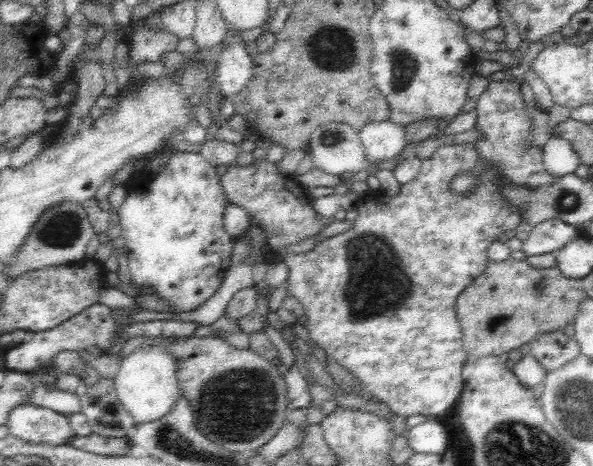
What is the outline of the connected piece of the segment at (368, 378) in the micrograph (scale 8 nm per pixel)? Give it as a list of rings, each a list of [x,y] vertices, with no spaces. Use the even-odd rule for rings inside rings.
[[[471,142],[466,144],[444,145],[438,148],[430,157],[423,159],[418,175],[408,183],[401,184],[396,195],[378,197],[373,193],[363,194],[357,202],[358,213],[351,221],[349,229],[336,234],[322,238],[316,242],[312,249],[306,253],[290,253],[282,259],[281,263],[288,269],[288,277],[286,284],[289,285],[287,295],[298,300],[305,310],[306,325],[310,335],[316,343],[336,359],[342,367],[345,367],[354,377],[360,381],[370,395],[380,402],[386,403],[388,409],[394,414],[402,417],[410,417],[411,415],[423,415],[426,417],[438,417],[443,415],[458,401],[462,391],[466,385],[466,381],[462,376],[462,368],[468,359],[468,352],[464,348],[464,336],[462,335],[461,326],[458,322],[456,301],[458,297],[470,285],[475,283],[478,277],[484,274],[485,269],[489,265],[487,251],[492,243],[496,243],[503,239],[502,234],[506,231],[515,230],[521,223],[521,217],[517,213],[517,209],[512,209],[505,199],[499,194],[499,187],[503,181],[499,180],[499,173],[479,161],[475,149]],[[462,170],[472,170],[478,174],[478,187],[474,191],[470,191],[468,195],[455,195],[449,190],[449,181]]]

